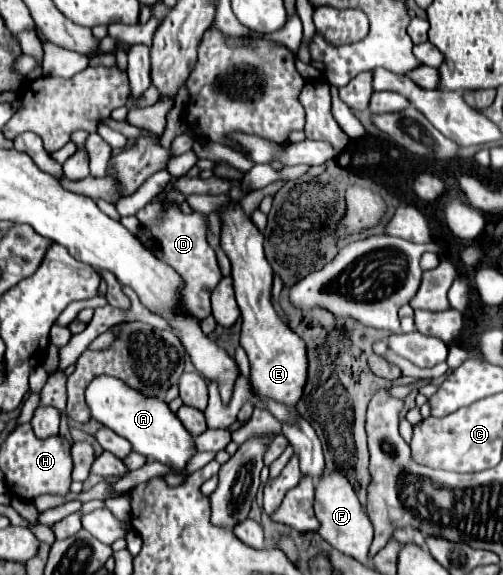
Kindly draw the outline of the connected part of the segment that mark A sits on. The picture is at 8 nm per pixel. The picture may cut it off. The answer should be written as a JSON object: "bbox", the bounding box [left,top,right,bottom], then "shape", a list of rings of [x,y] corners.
{"bbox":[86,377,196,471],"shape":[[[96,377],[86,389],[86,403],[90,407],[92,419],[128,439],[136,453],[148,457],[148,461],[160,461],[172,469],[184,471],[190,459],[196,455],[194,437],[186,431],[176,413],[172,413],[164,401],[146,397],[116,377]]]}

